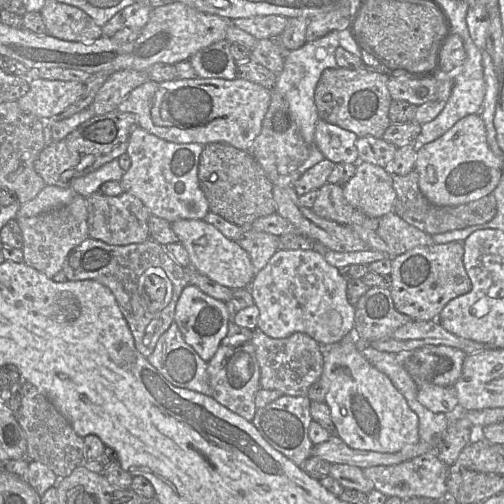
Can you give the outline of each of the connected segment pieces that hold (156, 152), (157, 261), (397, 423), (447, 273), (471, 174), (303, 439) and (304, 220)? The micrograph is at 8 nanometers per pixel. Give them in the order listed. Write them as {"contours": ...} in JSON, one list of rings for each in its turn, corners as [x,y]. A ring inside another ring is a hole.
{"contours":[[[[136,127],[130,134],[126,151],[131,165],[119,181],[123,191],[139,198],[151,215],[169,223],[180,219],[202,220],[209,212],[207,199],[198,180],[202,150],[201,144],[169,142]]],[[[88,237],[70,251],[61,271],[69,281],[95,280],[111,290],[128,323],[137,350],[146,358],[152,354],[162,334],[175,322],[178,300],[183,289],[189,284],[184,268],[166,252],[164,246],[152,239],[120,246]],[[150,267],[161,268],[172,283],[170,302],[156,313],[149,312],[146,301],[143,300],[144,293],[142,292],[141,296],[138,287],[139,278]]],[[[355,328],[342,340],[323,345],[324,365],[322,376],[326,378],[325,402],[330,408],[331,418],[338,435],[349,447],[364,451],[396,453],[408,445],[420,441],[419,419],[409,407],[404,396],[395,388],[389,377],[371,365],[356,347],[360,337]]],[[[463,242],[415,247],[392,258],[390,287],[395,308],[412,320],[437,320],[445,305],[471,290],[471,281],[463,263]]],[[[471,114],[460,119],[438,139],[418,147],[415,170],[419,176],[419,189],[430,203],[458,206],[493,193],[502,176],[503,162],[488,146],[480,114]]],[[[282,395],[263,408],[258,408],[252,420],[262,437],[276,450],[301,467],[311,456],[313,442],[309,437],[312,422],[310,413],[311,400],[306,396]]],[[[273,186],[273,198],[276,213],[292,223],[300,235],[335,252],[368,250],[351,226],[321,218],[312,209],[303,207],[294,187]]]]}

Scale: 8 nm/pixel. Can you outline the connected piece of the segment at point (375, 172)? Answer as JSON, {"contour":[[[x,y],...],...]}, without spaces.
{"contour":[[[358,162],[354,176],[343,185],[347,202],[368,218],[380,218],[394,212],[396,192],[392,175],[380,166]]]}

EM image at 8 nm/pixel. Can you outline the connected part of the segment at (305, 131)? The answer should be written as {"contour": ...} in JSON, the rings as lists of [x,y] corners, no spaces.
{"contour":[[[332,31],[317,40],[306,42],[296,50],[289,51],[284,59],[283,70],[277,75],[276,83],[272,89],[276,90],[287,101],[291,115],[309,148],[308,158],[299,167],[300,175],[324,159],[314,142],[315,126],[320,119],[315,105],[314,93],[322,72],[325,69],[338,67],[335,60],[335,50],[339,47],[339,32]]]}

